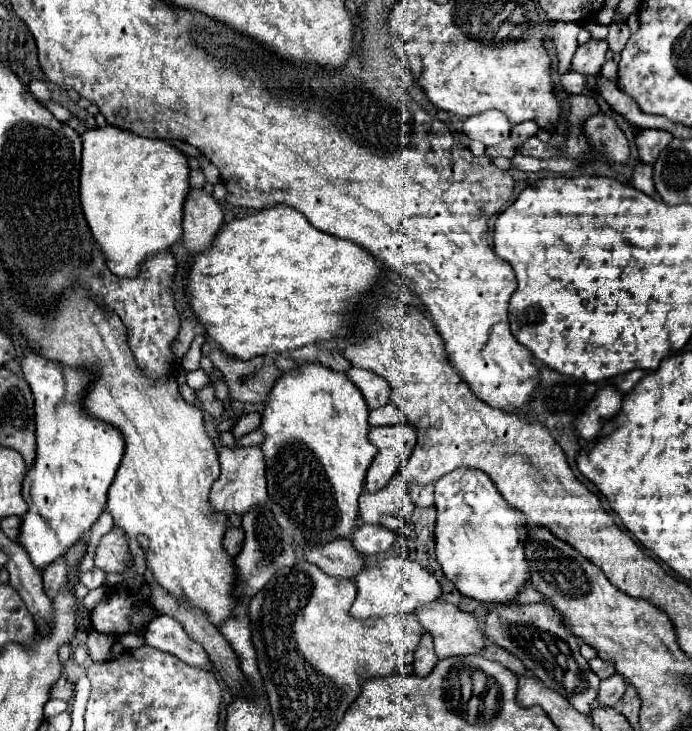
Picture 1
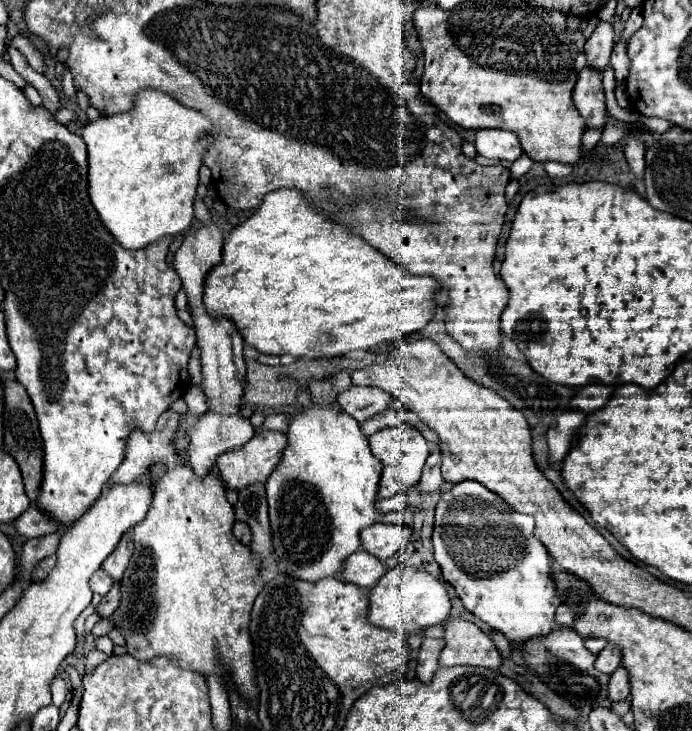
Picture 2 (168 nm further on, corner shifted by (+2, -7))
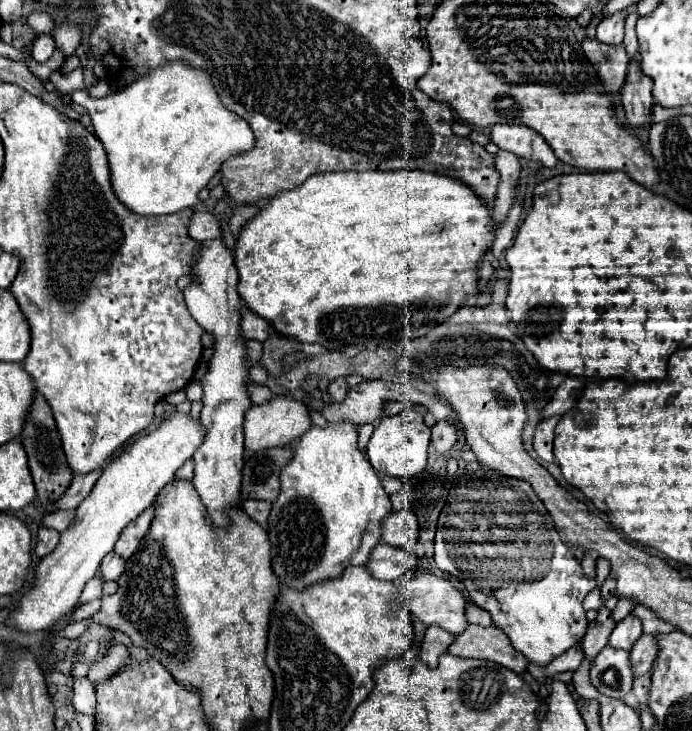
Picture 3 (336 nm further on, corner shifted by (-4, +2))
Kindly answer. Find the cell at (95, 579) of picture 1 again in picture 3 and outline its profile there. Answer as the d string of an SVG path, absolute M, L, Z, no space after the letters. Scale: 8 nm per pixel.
M114 551L108 553L100 563L100 575L104 581L116 581L124 571L124 559Z

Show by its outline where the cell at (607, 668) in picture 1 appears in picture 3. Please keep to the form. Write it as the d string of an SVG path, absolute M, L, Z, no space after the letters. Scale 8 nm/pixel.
M628 615L626 619L622 619L622 621L614 627L614 631L612 631L610 637L608 637L608 645L610 645L610 647L616 647L616 649L630 651L632 645L636 643L636 639L638 639L640 635L642 635L642 623L640 623L640 619Z

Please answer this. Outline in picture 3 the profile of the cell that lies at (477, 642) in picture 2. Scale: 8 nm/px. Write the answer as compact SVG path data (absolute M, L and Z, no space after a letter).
M470 623L466 631L458 635L454 643L448 647L448 653L456 657L494 661L498 665L512 669L514 673L526 671L526 665L528 665L528 659L516 649L512 649L508 635L494 625L480 627Z

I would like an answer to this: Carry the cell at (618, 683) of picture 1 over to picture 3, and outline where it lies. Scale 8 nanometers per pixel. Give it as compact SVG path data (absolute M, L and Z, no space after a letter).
M642 635L632 651L630 651L630 665L634 671L634 677L642 677L644 673L648 673L652 669L654 663L654 655L656 655L656 645L654 645L654 635Z

